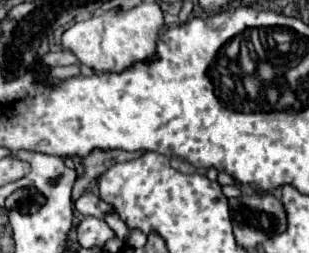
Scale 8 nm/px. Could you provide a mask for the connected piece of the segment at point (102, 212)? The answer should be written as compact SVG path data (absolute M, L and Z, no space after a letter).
M83 193L81 199L75 201L75 209L81 215L89 215L89 217L99 217L103 219L107 213L113 213L113 205L105 203L101 197L93 195L93 193Z

